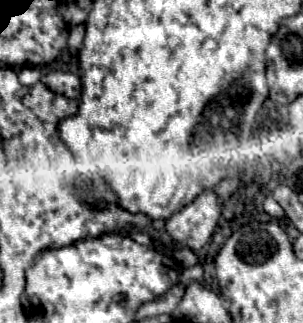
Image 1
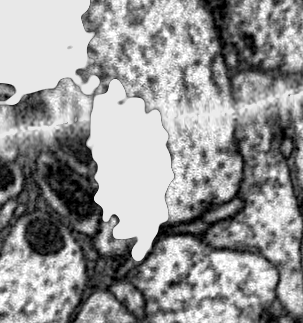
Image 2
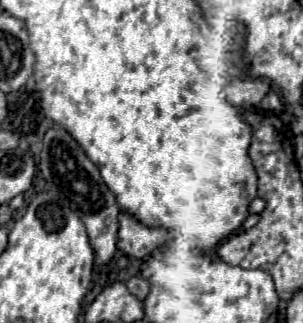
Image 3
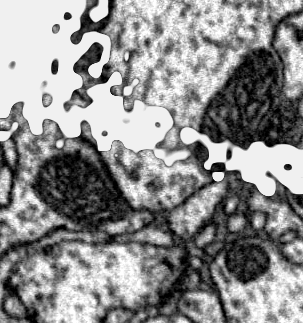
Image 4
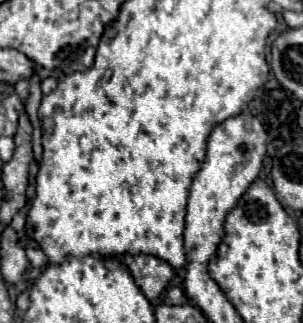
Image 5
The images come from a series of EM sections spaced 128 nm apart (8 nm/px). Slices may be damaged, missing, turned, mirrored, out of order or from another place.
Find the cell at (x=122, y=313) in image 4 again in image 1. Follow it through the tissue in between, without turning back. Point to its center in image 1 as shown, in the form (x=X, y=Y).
(x=166, y=304)

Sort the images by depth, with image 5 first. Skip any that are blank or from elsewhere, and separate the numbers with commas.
5, 3, 2, 1, 4

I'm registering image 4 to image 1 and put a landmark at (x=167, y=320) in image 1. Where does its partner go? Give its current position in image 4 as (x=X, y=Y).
(x=159, y=322)

